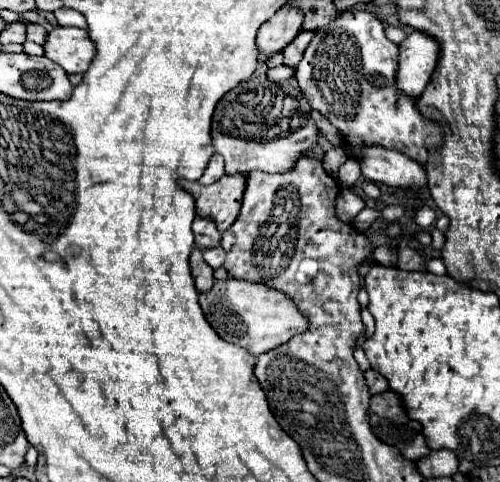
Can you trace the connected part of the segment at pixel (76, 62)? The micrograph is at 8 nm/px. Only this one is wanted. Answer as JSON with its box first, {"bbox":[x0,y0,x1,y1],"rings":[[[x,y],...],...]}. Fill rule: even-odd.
{"bbox":[44,25,96,73],"rings":[[[58,25],[46,37],[44,55],[66,73],[86,73],[96,55],[96,45],[86,29]]]}

